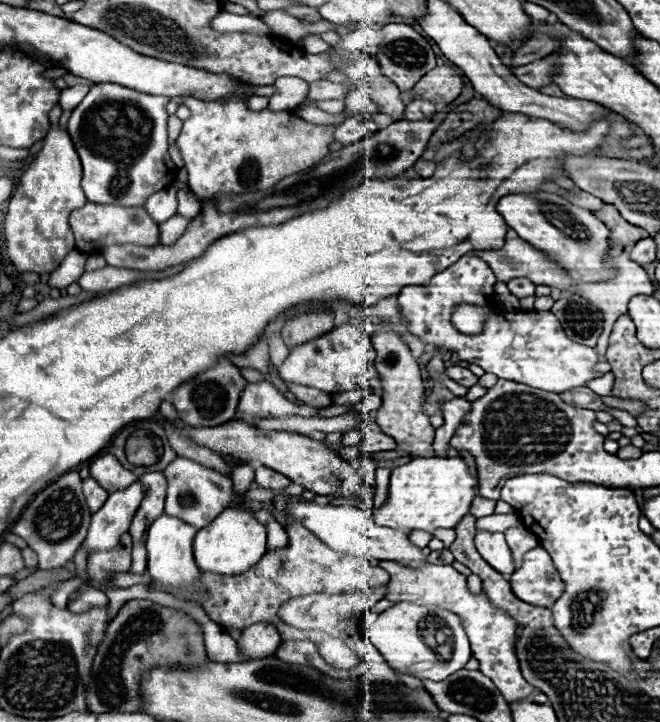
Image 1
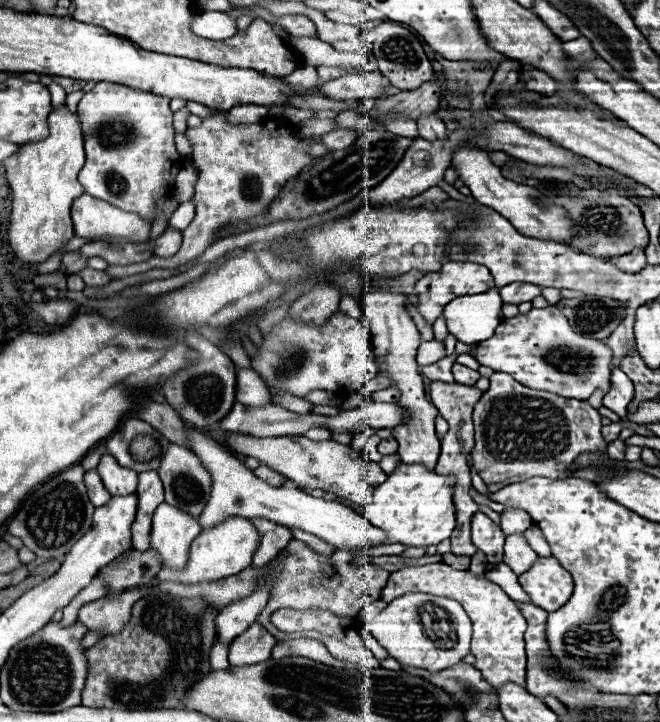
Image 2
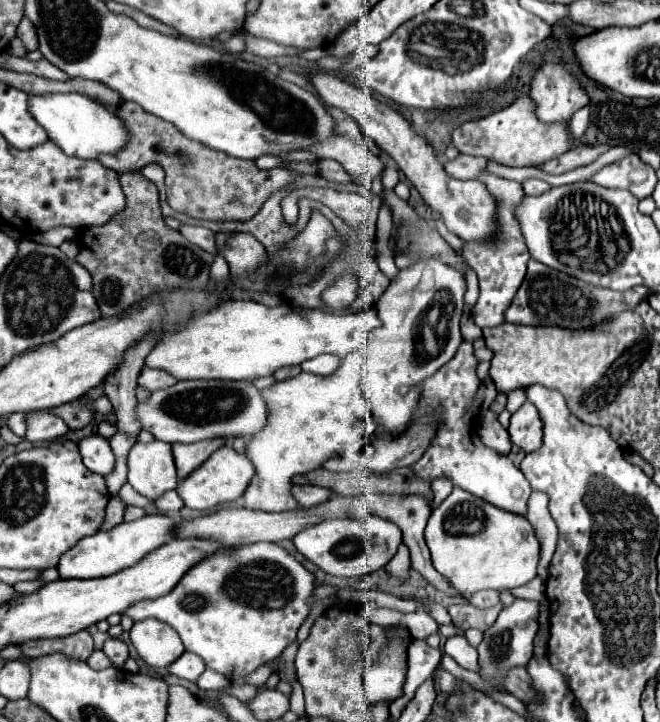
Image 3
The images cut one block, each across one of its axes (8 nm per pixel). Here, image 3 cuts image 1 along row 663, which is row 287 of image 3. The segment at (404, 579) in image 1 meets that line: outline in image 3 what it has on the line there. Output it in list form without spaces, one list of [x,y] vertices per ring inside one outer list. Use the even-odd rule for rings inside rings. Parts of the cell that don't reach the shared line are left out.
[[[460,154],[452,162],[444,162],[446,172],[450,172],[450,176],[454,176],[454,178],[484,180],[484,186],[494,196],[494,202],[500,208],[500,216],[496,218],[494,238],[484,244],[464,242],[464,246],[462,246],[464,260],[476,270],[478,280],[480,280],[480,296],[478,296],[478,302],[470,310],[474,322],[480,328],[498,326],[504,322],[504,310],[508,308],[516,290],[520,288],[524,274],[526,274],[526,262],[530,260],[530,254],[528,254],[528,248],[526,248],[526,242],[524,242],[524,236],[520,230],[520,222],[516,222],[516,206],[520,204],[520,198],[526,196],[524,188],[520,182],[494,176],[492,172],[488,172],[486,166],[488,166],[488,162],[484,158],[474,158],[474,156],[466,156],[466,154]]]

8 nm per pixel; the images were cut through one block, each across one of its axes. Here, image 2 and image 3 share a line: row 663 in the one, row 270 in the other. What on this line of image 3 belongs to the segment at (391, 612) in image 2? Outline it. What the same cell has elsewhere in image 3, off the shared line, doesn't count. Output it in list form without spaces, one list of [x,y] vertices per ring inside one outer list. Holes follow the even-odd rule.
[[[438,258],[418,260],[416,264],[400,270],[398,276],[390,282],[386,292],[376,302],[376,314],[382,326],[372,330],[370,338],[356,352],[350,354],[360,358],[360,390],[370,404],[372,420],[382,424],[394,436],[406,430],[410,416],[418,406],[418,386],[422,384],[422,380],[426,380],[440,366],[444,366],[462,344],[458,322],[464,312],[464,294],[466,294],[466,278],[460,270],[444,266],[444,262],[440,262]],[[400,386],[410,386],[412,390],[406,396],[402,396],[398,390]]]

